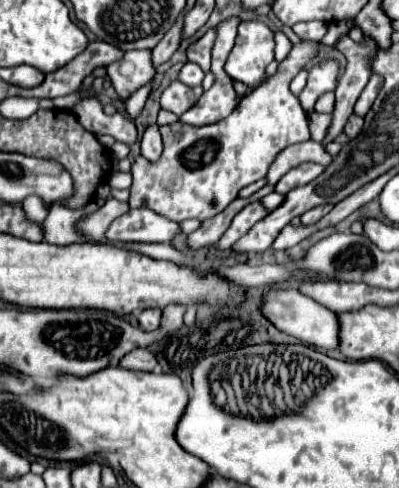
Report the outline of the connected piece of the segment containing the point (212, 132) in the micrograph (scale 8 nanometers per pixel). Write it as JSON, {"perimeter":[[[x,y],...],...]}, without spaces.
{"perimeter":[[[301,42],[293,46],[289,56],[279,64],[277,74],[245,96],[227,118],[199,128],[183,122],[161,126],[163,156],[155,164],[143,156],[135,160],[131,168],[133,184],[129,206],[149,208],[175,222],[185,218],[205,220],[235,200],[243,186],[265,178],[281,150],[309,140],[307,114],[299,98],[291,94],[289,82],[315,56],[317,46],[319,42]]]}

